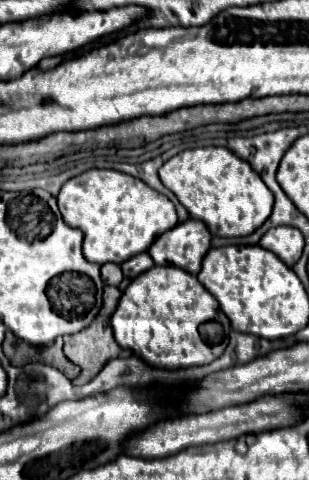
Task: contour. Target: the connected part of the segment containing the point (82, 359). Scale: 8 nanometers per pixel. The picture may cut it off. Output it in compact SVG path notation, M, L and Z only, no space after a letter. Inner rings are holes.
M106 286L106 288L104 288L104 308L98 312L96 320L94 320L88 328L84 328L84 330L80 330L80 332L76 332L76 334L64 336L64 354L66 354L66 358L68 358L70 362L74 362L76 366L82 368L80 376L72 380L74 386L82 386L82 384L90 382L90 380L100 372L100 368L104 368L104 364L106 364L108 360L118 358L118 356L124 358L124 356L130 356L130 354L132 354L130 350L124 350L124 348L120 348L120 346L116 344L114 334L112 334L112 326L110 326L110 316L112 316L112 312L114 312L116 306L118 306L120 296L122 296L122 292L120 292L116 286Z

